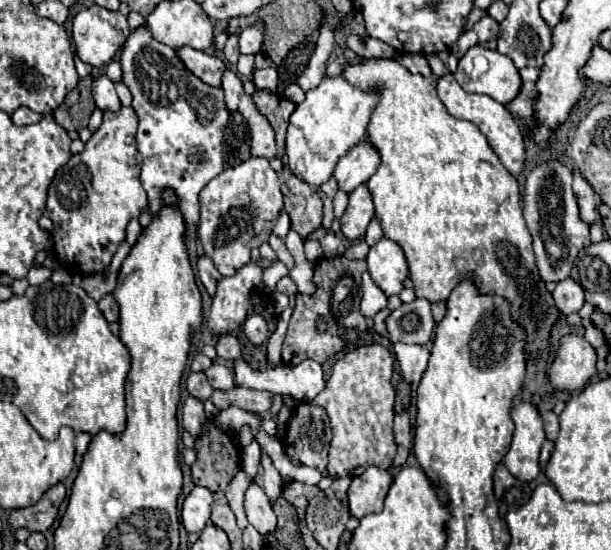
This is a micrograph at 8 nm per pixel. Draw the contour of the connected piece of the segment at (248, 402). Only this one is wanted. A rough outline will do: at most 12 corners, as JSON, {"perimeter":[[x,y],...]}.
{"perimeter":[[238,386],[214,390],[213,404],[221,411],[236,406],[265,413],[271,393]]}

